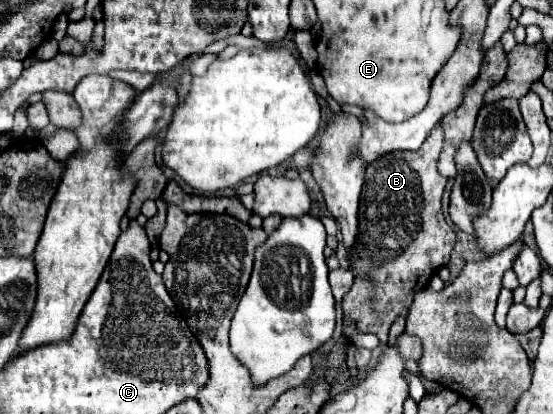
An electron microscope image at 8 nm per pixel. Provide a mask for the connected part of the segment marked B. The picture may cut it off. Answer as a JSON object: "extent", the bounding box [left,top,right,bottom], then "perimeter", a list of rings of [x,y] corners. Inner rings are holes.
{"extent":[342,124,456,344],"perimeter":[[[436,124],[428,140],[416,152],[388,152],[366,166],[364,188],[360,198],[360,244],[356,246],[356,260],[354,260],[354,252],[350,254],[350,262],[352,262],[350,270],[354,272],[354,286],[344,296],[342,308],[362,332],[376,334],[380,338],[380,344],[388,342],[388,330],[392,322],[398,316],[402,318],[408,316],[412,296],[418,290],[426,288],[430,278],[450,262],[450,254],[456,244],[456,234],[452,226],[446,222],[442,212],[442,194],[448,184],[448,178],[444,178],[438,172],[438,158],[440,158],[442,146],[444,146],[444,128],[442,124]],[[362,274],[368,274],[372,276],[372,280],[376,280],[376,300],[372,308],[364,304],[364,296],[368,296],[368,288],[360,284]]]}

